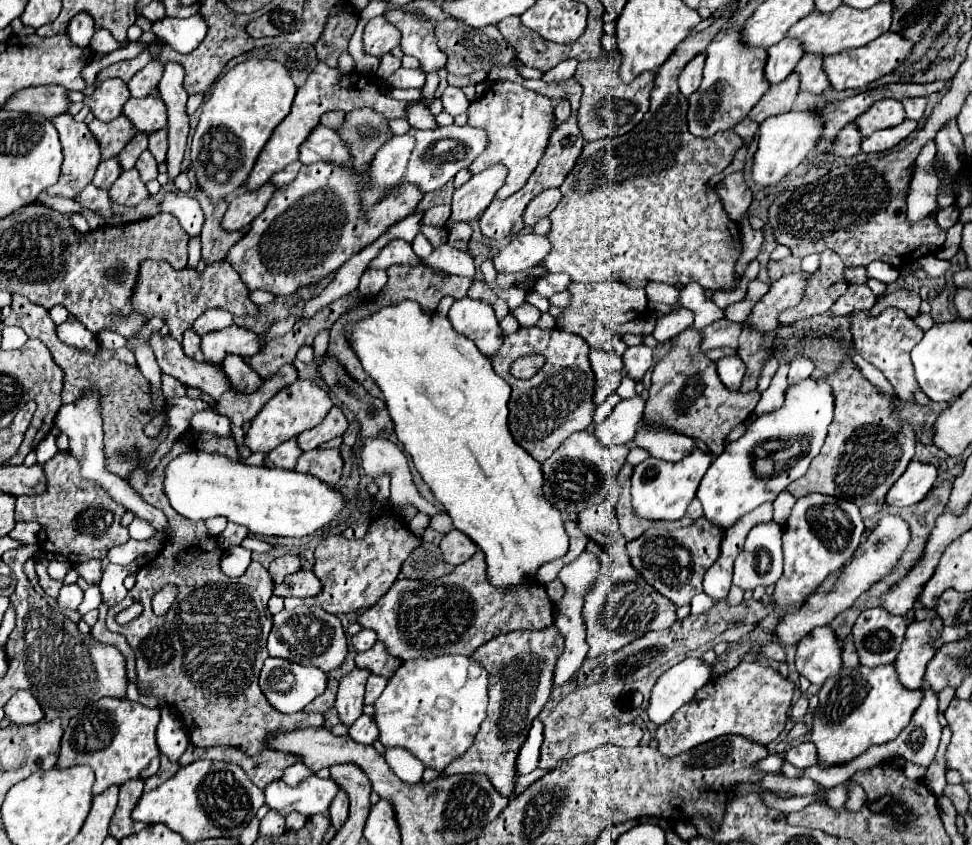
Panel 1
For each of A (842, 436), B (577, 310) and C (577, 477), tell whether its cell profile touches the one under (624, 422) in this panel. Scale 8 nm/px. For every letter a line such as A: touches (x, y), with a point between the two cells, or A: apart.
A: apart
B: apart
C: touches (608, 445)

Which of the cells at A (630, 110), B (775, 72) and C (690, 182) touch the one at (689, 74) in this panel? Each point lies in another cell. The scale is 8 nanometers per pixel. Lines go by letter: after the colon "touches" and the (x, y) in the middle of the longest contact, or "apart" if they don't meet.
A: apart
B: apart
C: touches (681, 71)

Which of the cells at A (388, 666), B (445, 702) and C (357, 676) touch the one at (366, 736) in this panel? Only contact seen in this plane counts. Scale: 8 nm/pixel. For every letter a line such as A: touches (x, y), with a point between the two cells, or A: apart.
A: apart
B: touches (377, 726)
C: touches (355, 719)

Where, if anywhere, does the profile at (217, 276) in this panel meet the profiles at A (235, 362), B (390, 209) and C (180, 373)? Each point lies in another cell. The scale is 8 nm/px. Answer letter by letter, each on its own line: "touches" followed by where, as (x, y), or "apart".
A: apart
B: touches (238, 275)
C: touches (174, 338)

